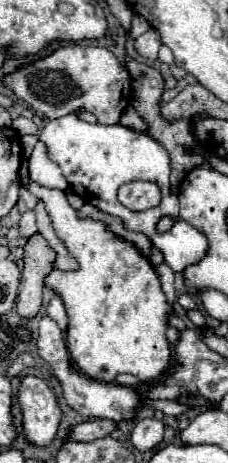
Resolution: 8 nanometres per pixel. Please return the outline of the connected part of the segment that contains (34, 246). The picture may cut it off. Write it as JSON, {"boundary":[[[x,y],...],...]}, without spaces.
{"boundary":[[[37,232],[25,244],[23,254],[23,272],[17,296],[17,312],[21,318],[33,318],[41,308],[43,278],[51,272],[55,262],[55,252],[49,248],[45,238]]]}

